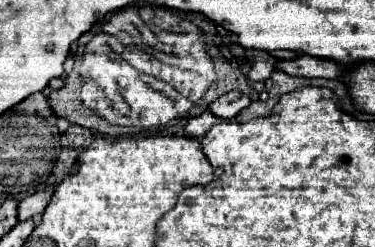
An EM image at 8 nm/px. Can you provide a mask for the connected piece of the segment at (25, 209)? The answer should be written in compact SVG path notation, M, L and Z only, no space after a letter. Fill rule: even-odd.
M48 185L44 191L38 191L30 197L26 197L26 199L22 199L20 209L18 209L18 219L26 221L26 219L32 219L32 217L40 215L46 209L52 193L54 193L54 185Z

